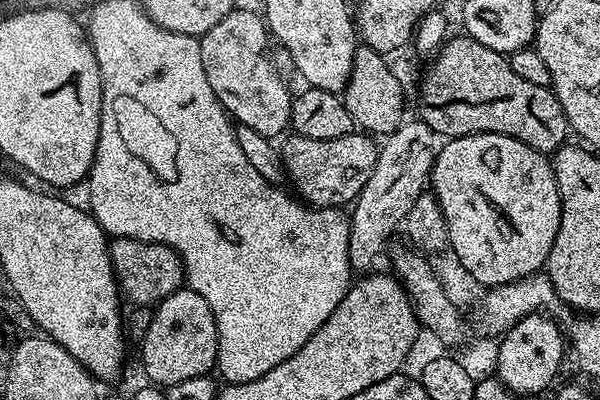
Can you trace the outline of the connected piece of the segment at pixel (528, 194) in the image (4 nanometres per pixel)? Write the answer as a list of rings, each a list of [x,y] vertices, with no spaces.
[[[496,132],[456,136],[437,152],[429,184],[445,218],[450,251],[455,251],[460,266],[477,283],[496,288],[499,284],[534,276],[546,265],[561,222],[561,198],[552,161],[544,153],[525,146],[517,138]]]

